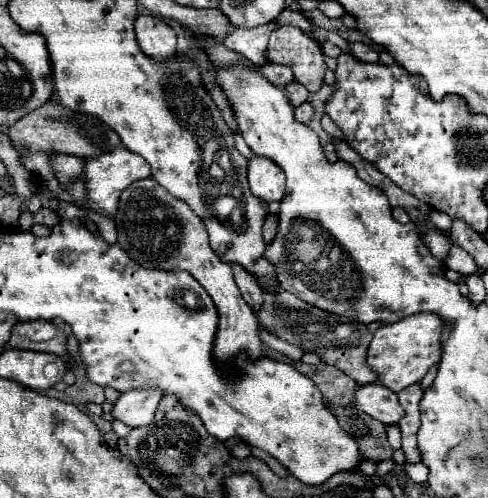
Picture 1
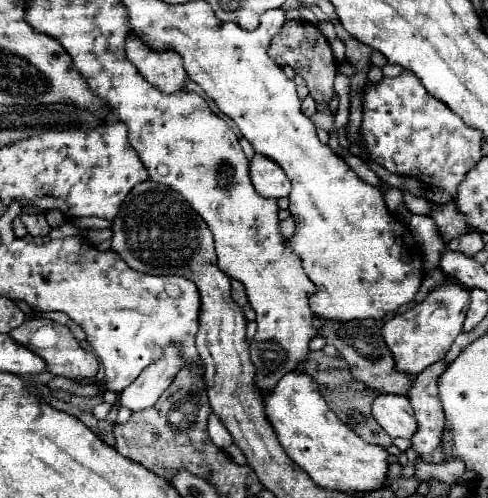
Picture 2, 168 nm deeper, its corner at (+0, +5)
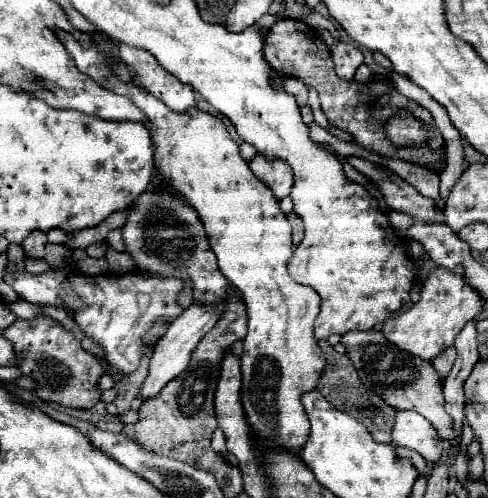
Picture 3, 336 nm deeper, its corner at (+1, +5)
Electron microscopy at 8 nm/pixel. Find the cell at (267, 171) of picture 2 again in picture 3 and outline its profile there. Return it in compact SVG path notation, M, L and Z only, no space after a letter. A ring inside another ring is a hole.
M257 153L249 161L249 169L255 173L255 177L265 183L277 199L283 199L289 195L293 185L293 173L283 161L267 161L261 153Z

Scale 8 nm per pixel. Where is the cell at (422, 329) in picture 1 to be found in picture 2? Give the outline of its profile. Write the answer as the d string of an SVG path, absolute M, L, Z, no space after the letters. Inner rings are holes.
M448 281L446 287L442 285L434 287L428 293L428 297L422 303L418 303L414 309L398 313L390 321L386 321L382 327L382 337L396 359L396 369L410 375L418 375L432 363L444 359L450 345L462 331L468 307L470 307L470 291L462 289L462 285L458 283ZM444 301L446 305L442 305Z

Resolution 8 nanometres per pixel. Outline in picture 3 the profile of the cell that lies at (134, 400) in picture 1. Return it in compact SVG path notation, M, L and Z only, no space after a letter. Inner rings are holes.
M193 303L191 307L187 307L183 311L181 317L177 317L167 327L167 333L153 347L153 355L151 355L151 361L149 361L149 375L145 377L145 381L143 381L141 389L139 389L139 399L141 401L153 399L157 393L161 393L161 389L167 385L167 381L175 379L177 375L181 375L187 369L193 349L197 347L201 337L217 323L217 319L221 317L221 309L223 309L223 303L219 303L217 307L205 307L205 305Z

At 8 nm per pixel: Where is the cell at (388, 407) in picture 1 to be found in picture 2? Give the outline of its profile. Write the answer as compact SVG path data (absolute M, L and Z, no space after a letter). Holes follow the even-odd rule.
M378 395L372 409L374 409L374 419L392 439L394 437L412 439L414 433L418 431L418 423L414 419L412 405L406 397Z

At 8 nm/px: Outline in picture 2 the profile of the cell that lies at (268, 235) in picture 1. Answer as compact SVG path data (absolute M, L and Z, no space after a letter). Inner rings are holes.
M280 211L280 229L282 229L282 235L288 239L294 235L294 217L290 211Z

